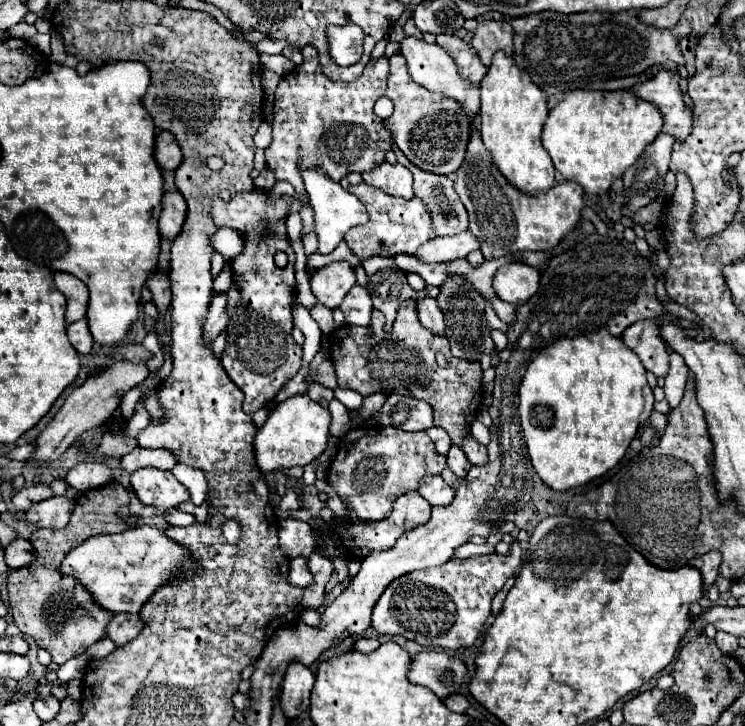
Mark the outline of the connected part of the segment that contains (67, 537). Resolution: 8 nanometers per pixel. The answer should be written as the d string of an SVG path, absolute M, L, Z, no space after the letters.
M106 484L102 488L78 496L70 524L64 530L36 530L30 540L38 540L38 556L28 568L12 570L8 574L8 598L14 622L22 634L34 638L38 648L50 652L56 664L86 652L88 646L106 636L106 626L112 614L98 608L88 592L72 578L60 576L60 562L80 542L98 534L114 534L126 530L126 520L116 516L116 510L130 504L130 494L120 484Z

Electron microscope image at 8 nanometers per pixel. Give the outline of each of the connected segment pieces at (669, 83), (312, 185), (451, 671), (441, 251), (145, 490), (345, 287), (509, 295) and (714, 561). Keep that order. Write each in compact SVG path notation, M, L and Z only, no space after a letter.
M660 70L648 82L634 86L632 92L638 98L648 100L660 108L664 116L662 132L674 136L676 140L682 140L692 132L692 112L682 102L682 92L678 88L678 82L680 76L676 72Z
M300 168L300 174L306 184L306 192L310 196L310 206L314 210L314 222L316 222L314 232L318 236L318 252L330 254L344 240L344 234L350 228L368 222L368 212L364 212L364 204L360 204L356 196L346 192L322 168Z
M420 652L412 658L408 680L412 684L432 690L440 700L460 692L466 682L466 666L462 660L448 656L446 652Z
M466 230L456 236L430 240L428 244L422 244L414 252L414 256L424 264L446 264L452 260L466 258L472 250L478 250L478 240L472 236L472 232Z
M142 468L140 472L134 472L130 476L130 484L136 498L144 506L154 506L160 512L190 500L188 490L170 472L156 472L154 468Z
M348 260L332 262L312 274L310 286L316 300L326 308L334 310L354 286L354 268Z
M510 262L496 270L492 278L492 288L500 300L510 304L524 304L534 296L538 282L540 272L536 268L530 268L522 262Z
M708 552L708 554L704 554L704 556L698 556L696 560L692 560L692 564L690 564L690 566L692 566L692 568L696 568L696 570L700 570L702 580L704 580L704 590L706 590L708 586L712 586L712 584L714 584L716 576L718 576L720 552Z

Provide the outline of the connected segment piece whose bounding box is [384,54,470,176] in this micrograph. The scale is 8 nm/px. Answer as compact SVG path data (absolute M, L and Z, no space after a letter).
M394 54L390 58L386 96L394 102L394 114L384 120L384 128L390 130L402 154L420 170L444 176L456 172L464 160L470 132L470 122L464 116L462 108L454 104L454 100L448 100L446 96L438 96L434 92L428 92L426 88L420 88L410 78L402 54Z

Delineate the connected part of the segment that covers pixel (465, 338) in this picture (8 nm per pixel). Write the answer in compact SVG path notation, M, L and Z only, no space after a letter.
M448 274L446 282L440 286L438 308L444 314L444 322L446 322L444 336L450 342L452 356L468 360L468 362L478 362L482 354L490 356L494 352L494 342L490 338L492 328L488 326L488 322L484 318L486 300L462 274Z

